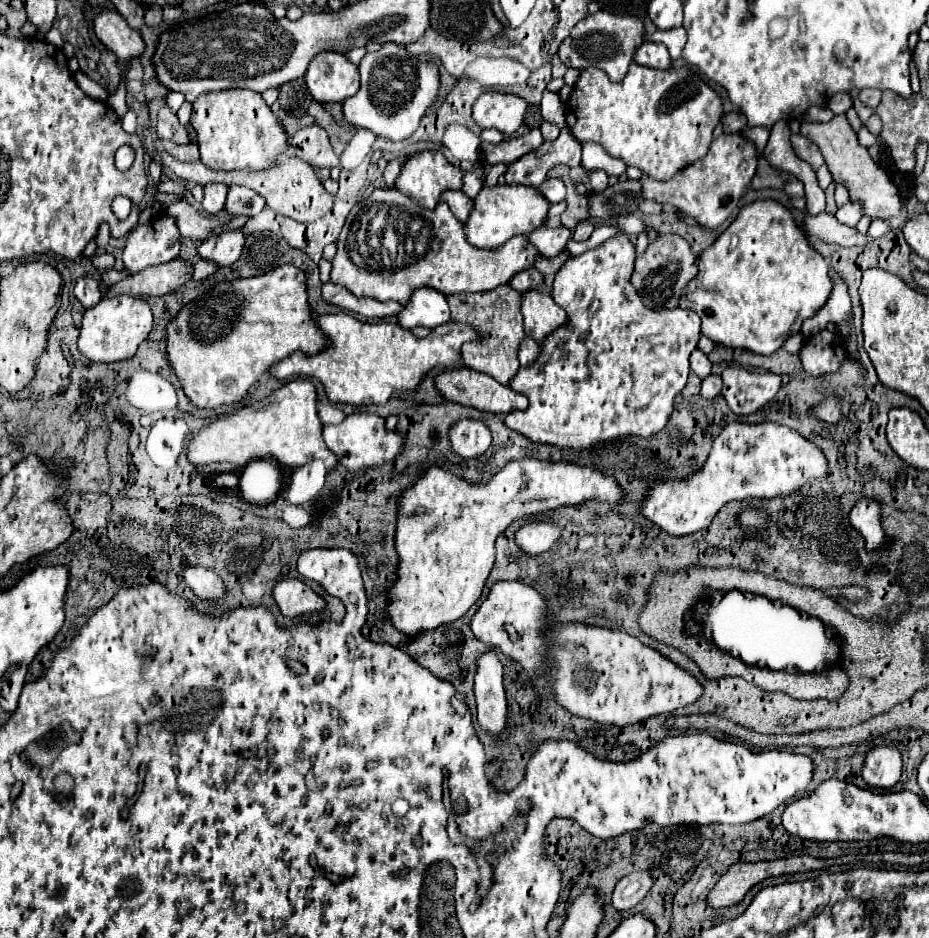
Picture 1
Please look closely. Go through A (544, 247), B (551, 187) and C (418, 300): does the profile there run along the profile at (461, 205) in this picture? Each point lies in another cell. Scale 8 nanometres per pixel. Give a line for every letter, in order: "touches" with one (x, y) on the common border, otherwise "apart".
A: apart
B: apart
C: apart

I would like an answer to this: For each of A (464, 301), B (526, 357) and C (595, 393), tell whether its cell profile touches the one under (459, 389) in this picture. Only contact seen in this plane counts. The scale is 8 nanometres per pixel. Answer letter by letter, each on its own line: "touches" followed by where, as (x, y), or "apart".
A: touches (487, 374)
B: apart
C: touches (520, 393)

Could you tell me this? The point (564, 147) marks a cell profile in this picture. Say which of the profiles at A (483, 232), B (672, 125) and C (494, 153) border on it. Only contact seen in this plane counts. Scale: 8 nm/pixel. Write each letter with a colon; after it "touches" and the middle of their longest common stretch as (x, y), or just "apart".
A: touches (522, 184)
B: touches (573, 135)
C: touches (525, 153)

